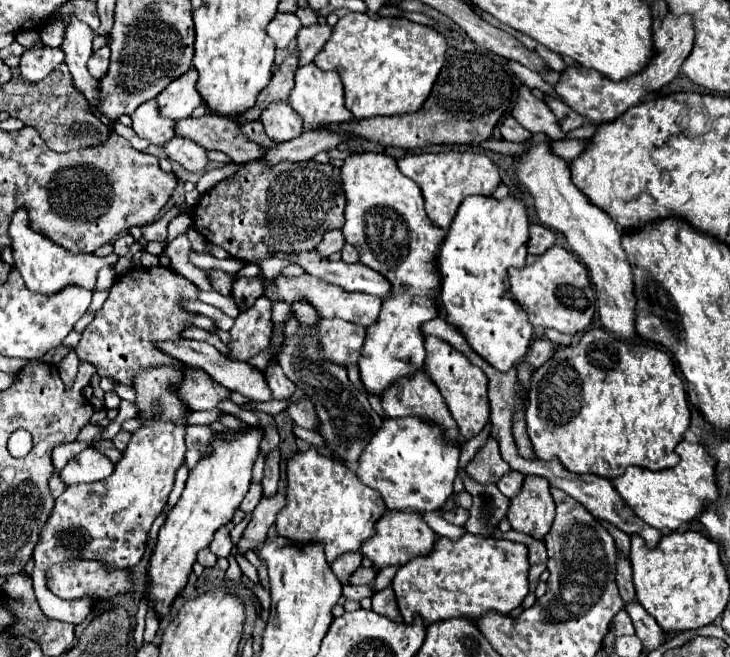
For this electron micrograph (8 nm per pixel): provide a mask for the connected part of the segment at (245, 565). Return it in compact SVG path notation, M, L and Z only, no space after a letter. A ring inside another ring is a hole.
M238 553L236 555L236 561L238 561L238 565L240 565L240 569L242 569L242 573L246 575L246 577L250 577L250 581L252 583L258 583L260 579L258 579L258 573L256 573L256 567L242 555L242 553Z

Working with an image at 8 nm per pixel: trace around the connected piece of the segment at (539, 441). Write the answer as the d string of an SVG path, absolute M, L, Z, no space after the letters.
M590 329L590 331L586 331L580 337L578 345L560 347L546 365L542 365L540 369L536 369L536 375L532 377L532 387L530 387L530 393L528 393L526 421L528 421L528 435L530 435L530 441L532 441L532 447L534 447L534 453L536 453L538 459L552 461L556 457L564 465L564 469L568 469L570 473L576 473L576 475L594 473L594 475L604 477L604 479L616 479L630 465L650 467L654 471L674 467L678 463L678 455L674 453L674 447L680 443L680 439L684 437L684 431L690 425L690 409L688 409L688 401L686 401L686 393L684 393L684 383L676 375L672 359L668 357L666 351L662 351L658 347L652 347L652 345L624 343L624 341L616 339L616 335L612 335L612 333L606 333L602 329Z

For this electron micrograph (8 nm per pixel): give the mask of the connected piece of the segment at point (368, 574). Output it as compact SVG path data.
M358 567L356 575L352 575L352 583L354 585L370 585L374 581L374 577L378 575L376 567Z

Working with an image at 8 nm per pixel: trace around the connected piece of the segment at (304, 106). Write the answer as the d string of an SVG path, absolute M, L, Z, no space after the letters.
M314 63L298 67L294 89L290 91L288 103L294 111L300 113L304 129L332 127L352 119L352 113L344 105L344 87L340 83L340 75L336 75L336 71L320 71Z

